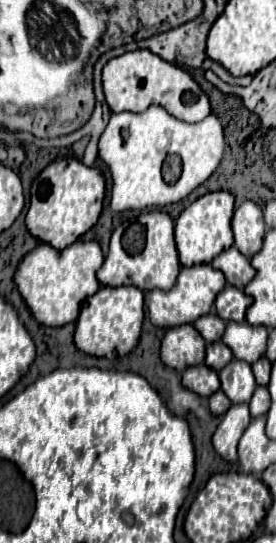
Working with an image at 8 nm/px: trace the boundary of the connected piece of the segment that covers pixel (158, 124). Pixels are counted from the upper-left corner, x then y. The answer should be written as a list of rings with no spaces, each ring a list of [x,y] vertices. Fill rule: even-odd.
[[[151,105],[143,113],[131,113],[131,111],[113,113],[107,129],[99,139],[99,157],[109,167],[113,179],[111,209],[119,213],[129,209],[147,209],[177,203],[215,173],[215,169],[223,159],[223,153],[225,153],[225,133],[221,121],[215,115],[207,115],[199,123],[185,123],[169,115],[159,105]]]

